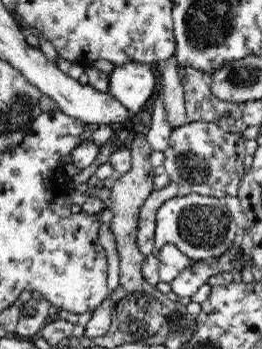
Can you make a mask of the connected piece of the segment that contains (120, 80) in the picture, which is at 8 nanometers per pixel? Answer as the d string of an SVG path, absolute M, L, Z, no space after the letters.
M137 61L116 65L109 74L108 82L107 92L133 114L145 107L157 87L151 65Z

